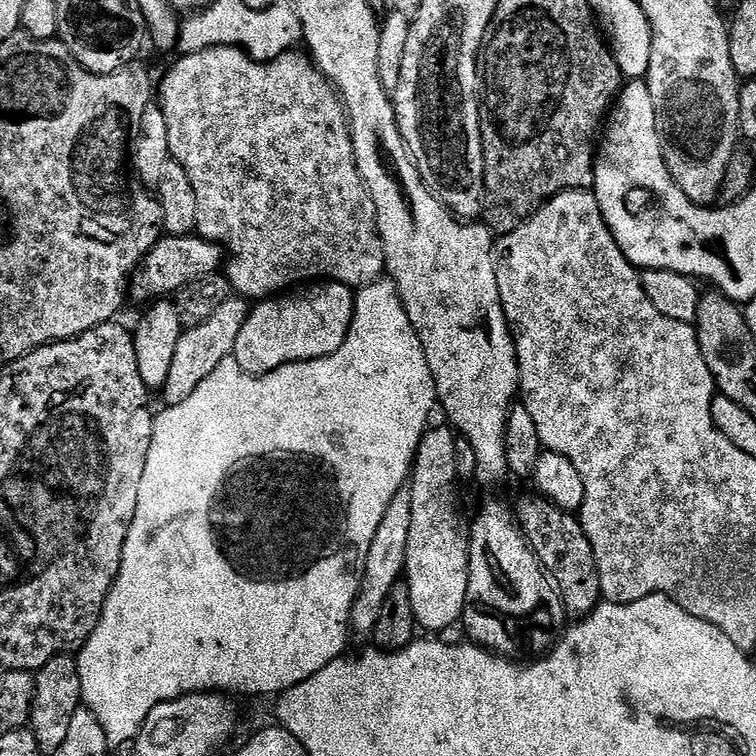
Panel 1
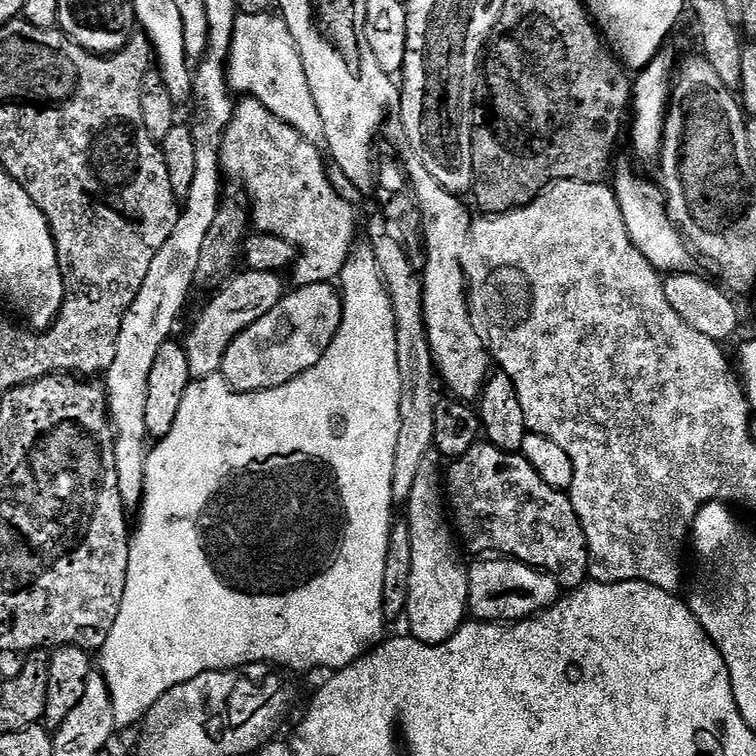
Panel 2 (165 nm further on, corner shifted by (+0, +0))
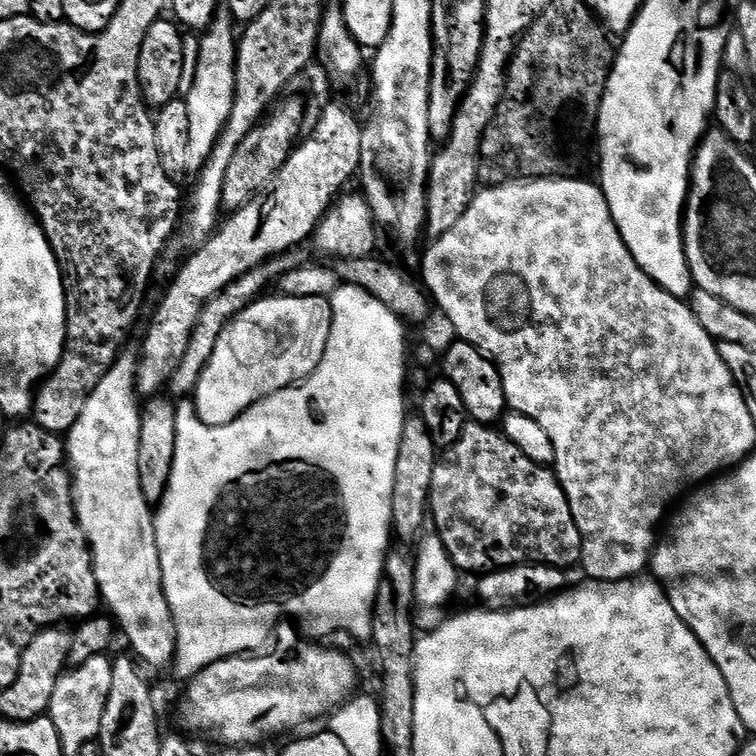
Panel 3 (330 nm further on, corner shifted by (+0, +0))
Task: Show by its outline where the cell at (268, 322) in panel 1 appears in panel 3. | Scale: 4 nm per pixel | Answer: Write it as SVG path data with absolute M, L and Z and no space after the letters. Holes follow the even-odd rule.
M275 295L253 300L249 308L233 316L226 330L222 330L194 393L196 416L206 426L234 422L234 418L270 394L278 394L278 390L305 380L322 362L332 325L331 299Z

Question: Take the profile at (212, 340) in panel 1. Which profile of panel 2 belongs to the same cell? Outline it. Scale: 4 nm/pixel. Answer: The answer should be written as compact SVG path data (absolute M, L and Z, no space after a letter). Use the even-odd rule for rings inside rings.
M240 270L217 291L221 292L201 310L200 317L193 322L192 329L188 332L188 337L183 337L182 340L193 380L204 380L207 376L220 372L226 350L230 350L230 342L234 342L234 338L242 334L242 330L254 326L254 322L258 322L262 314L270 314L270 310L280 304L286 294L283 279L285 277L278 272Z

